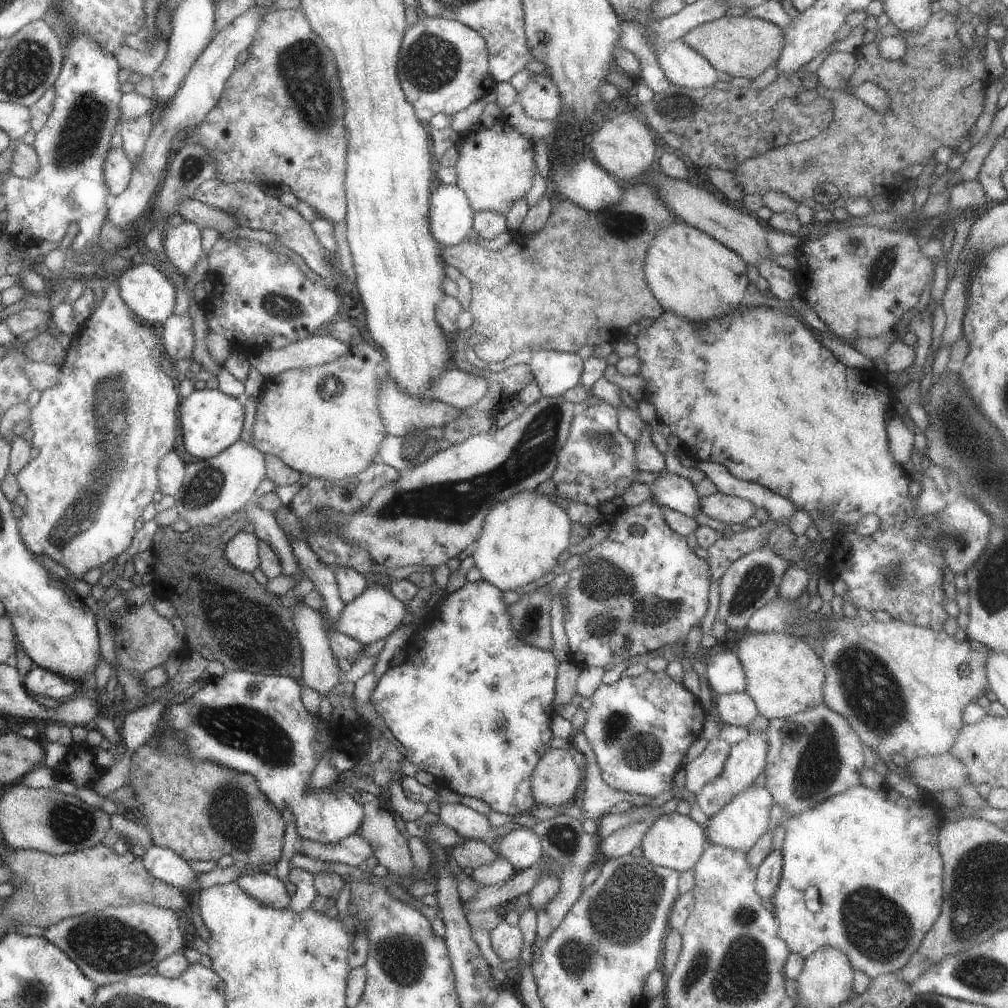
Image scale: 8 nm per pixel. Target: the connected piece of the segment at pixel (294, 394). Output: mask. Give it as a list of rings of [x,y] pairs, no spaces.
[[[362,341],[358,344],[352,345],[348,350],[331,360],[330,362],[325,362],[325,364],[319,364],[315,367],[301,367],[286,369],[280,374],[275,374],[272,379],[265,379],[262,393],[258,398],[257,407],[255,408],[255,418],[253,418],[252,428],[251,428],[251,442],[252,446],[255,446],[257,450],[263,452],[264,454],[271,454],[276,458],[279,458],[285,466],[295,470],[297,473],[305,474],[312,478],[321,478],[329,481],[340,481],[341,478],[353,477],[353,474],[361,472],[365,466],[369,465],[369,462],[377,459],[377,449],[381,444],[381,441],[386,437],[385,430],[383,430],[383,424],[381,424],[380,415],[377,414],[377,388],[379,388],[379,382],[383,378],[385,373],[385,362],[383,362],[384,356],[377,352],[377,348],[367,346],[368,342]]]

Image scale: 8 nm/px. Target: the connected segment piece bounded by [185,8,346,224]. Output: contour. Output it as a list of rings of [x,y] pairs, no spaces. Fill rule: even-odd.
[[[270,8],[263,18],[261,24],[255,30],[255,36],[247,48],[249,56],[243,64],[238,64],[233,68],[233,72],[227,76],[225,80],[225,88],[217,100],[216,106],[213,106],[204,120],[195,125],[193,132],[187,136],[185,142],[189,140],[197,140],[207,152],[209,156],[215,160],[217,164],[217,172],[215,178],[221,182],[235,182],[235,180],[245,180],[257,184],[260,188],[265,184],[274,184],[277,187],[287,186],[293,196],[297,200],[305,202],[306,206],[311,206],[314,213],[318,217],[329,220],[331,224],[337,224],[344,220],[346,214],[346,202],[344,198],[344,169],[345,169],[345,134],[343,134],[343,124],[341,124],[341,114],[343,114],[343,104],[341,104],[341,96],[339,96],[339,88],[337,88],[337,76],[335,74],[335,66],[329,50],[321,43],[317,34],[309,27],[307,20],[298,10],[275,10]]]

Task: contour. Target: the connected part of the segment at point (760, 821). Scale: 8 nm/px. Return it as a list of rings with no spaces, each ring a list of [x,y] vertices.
[[[749,784],[743,792],[733,794],[733,798],[729,798],[729,802],[725,802],[725,806],[721,806],[717,814],[707,819],[704,829],[705,837],[709,843],[748,852],[757,838],[765,832],[772,802],[771,794],[765,790],[764,786]]]

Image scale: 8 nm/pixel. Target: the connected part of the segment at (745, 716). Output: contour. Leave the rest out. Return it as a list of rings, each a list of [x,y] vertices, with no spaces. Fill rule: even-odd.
[[[744,692],[712,695],[713,707],[721,725],[746,727],[757,715],[754,703]]]

